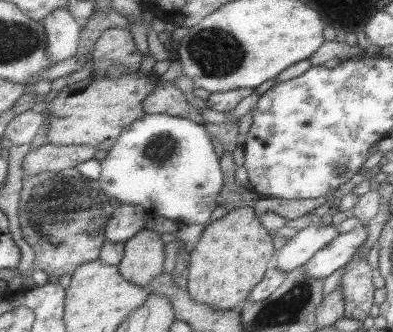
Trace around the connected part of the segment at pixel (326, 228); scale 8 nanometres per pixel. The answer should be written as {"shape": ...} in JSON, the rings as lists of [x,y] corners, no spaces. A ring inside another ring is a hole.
{"shape":[[[330,221],[326,224],[310,223],[308,227],[287,239],[287,243],[281,249],[275,251],[270,266],[287,273],[303,265],[318,249],[325,247],[339,235],[337,227]]]}

